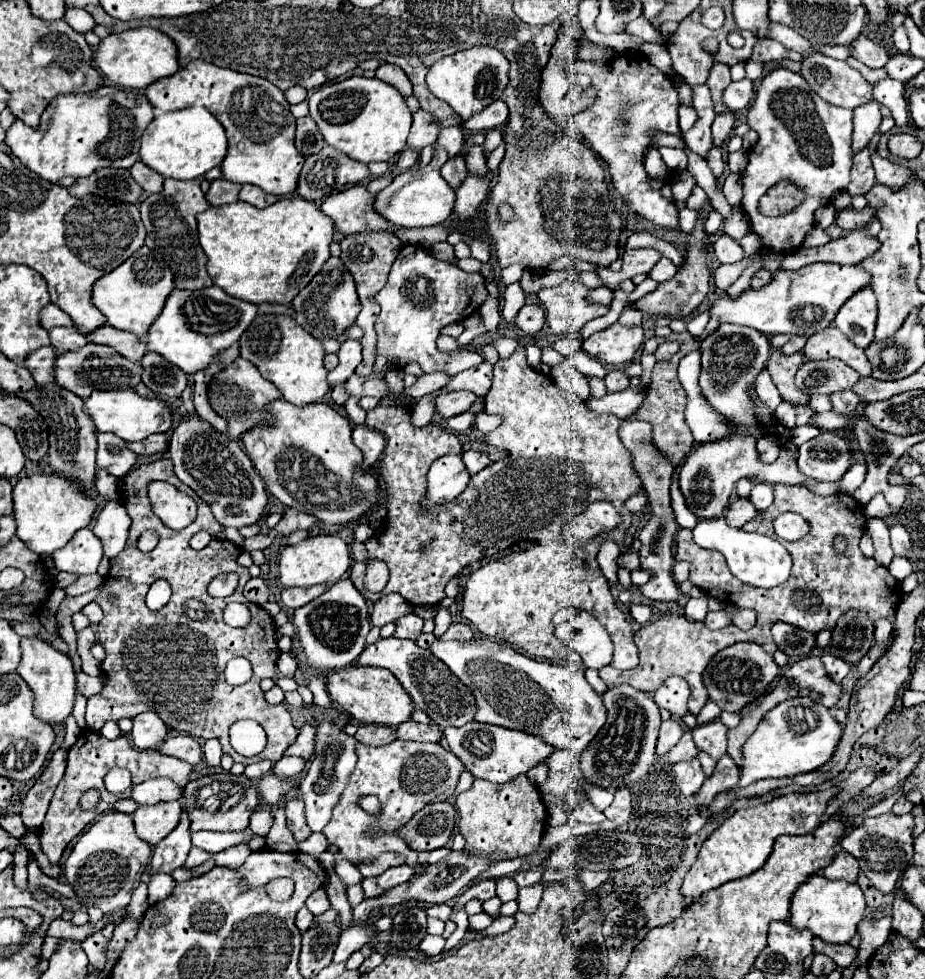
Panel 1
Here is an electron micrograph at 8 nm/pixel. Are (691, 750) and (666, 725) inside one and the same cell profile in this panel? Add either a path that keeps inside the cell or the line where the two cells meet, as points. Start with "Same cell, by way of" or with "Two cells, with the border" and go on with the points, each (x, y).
Two cells, with the border (656, 755), (667, 754), (679, 742), (685, 728)

